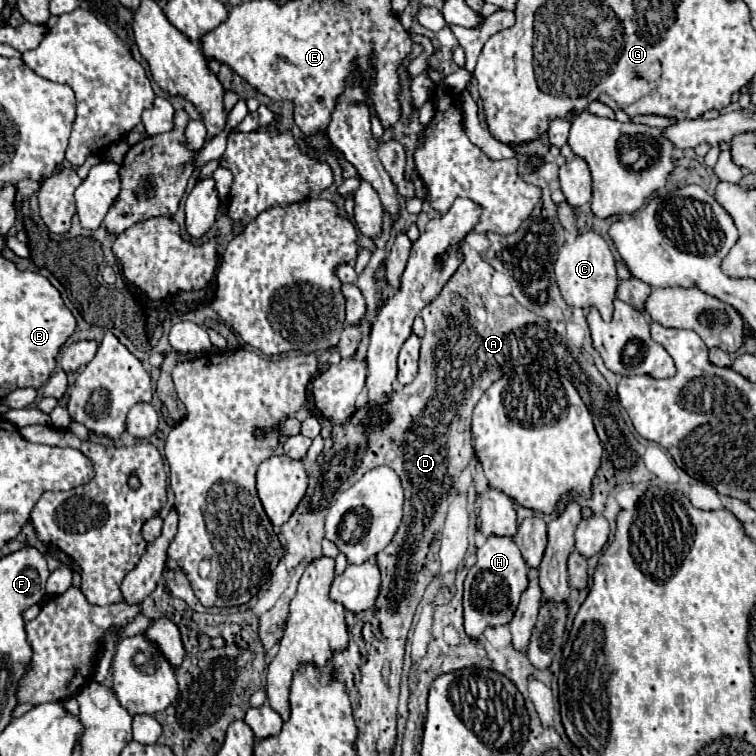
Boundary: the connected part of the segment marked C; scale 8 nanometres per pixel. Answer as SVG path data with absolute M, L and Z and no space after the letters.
M584 232L568 238L564 246L558 250L558 260L554 262L554 274L568 306L580 306L580 308L596 306L604 320L612 318L614 310L612 300L616 296L618 276L614 268L614 256L600 234Z

